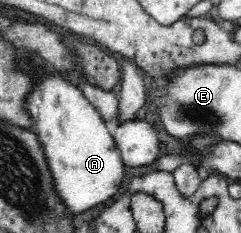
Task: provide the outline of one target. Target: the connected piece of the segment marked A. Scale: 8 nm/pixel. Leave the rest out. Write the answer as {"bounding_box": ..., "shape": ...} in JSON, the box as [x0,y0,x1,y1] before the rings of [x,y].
{"bounding_box":[27,80,129,214],"shape":[[[45,80],[27,104],[36,119],[33,131],[43,140],[56,188],[76,214],[115,201],[129,172],[105,120],[82,91],[65,80]]]}

